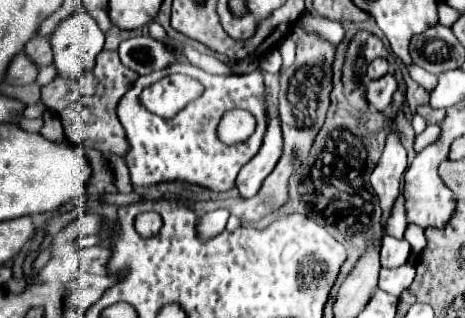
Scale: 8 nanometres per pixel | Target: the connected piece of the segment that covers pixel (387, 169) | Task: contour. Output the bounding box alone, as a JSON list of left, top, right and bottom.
[370,134,406,230]

